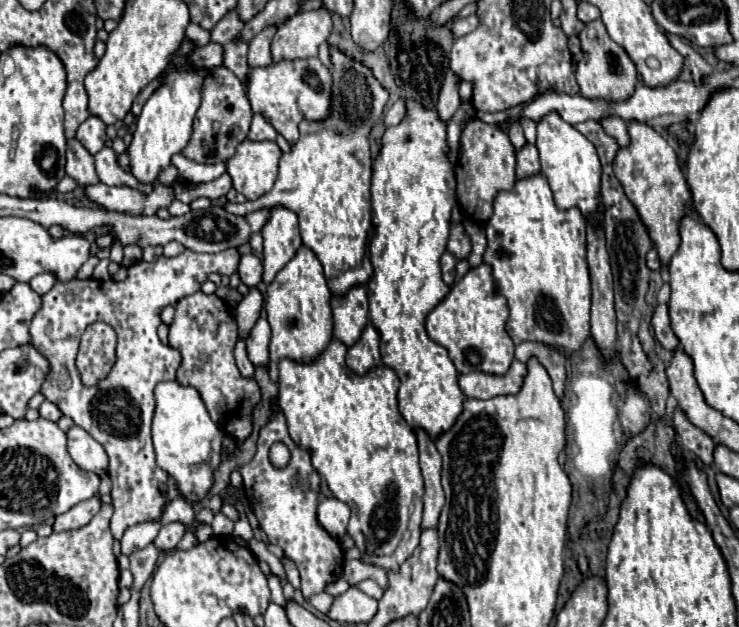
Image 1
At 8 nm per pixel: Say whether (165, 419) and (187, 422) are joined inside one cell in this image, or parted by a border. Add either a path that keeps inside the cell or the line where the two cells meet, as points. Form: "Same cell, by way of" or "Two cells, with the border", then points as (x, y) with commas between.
Same cell, by way of (175, 423)

